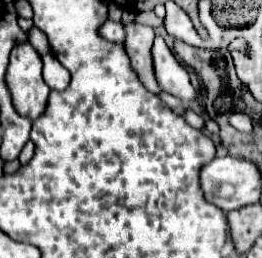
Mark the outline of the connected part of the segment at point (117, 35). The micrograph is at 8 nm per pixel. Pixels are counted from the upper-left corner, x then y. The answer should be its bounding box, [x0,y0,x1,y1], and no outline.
[101,20,125,42]

